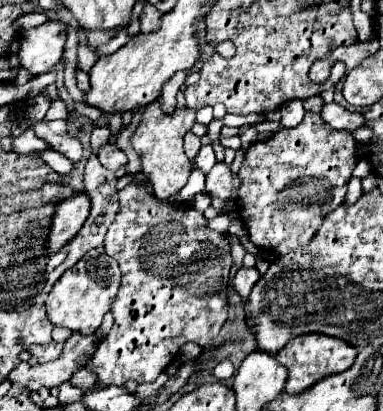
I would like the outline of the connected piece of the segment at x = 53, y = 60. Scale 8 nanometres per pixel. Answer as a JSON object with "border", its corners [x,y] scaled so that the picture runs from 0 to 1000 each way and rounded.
{"border":[[[123,51],[102,66],[81,66],[55,85],[50,144],[81,182],[112,182],[144,168],[164,134],[170,56]]]}

